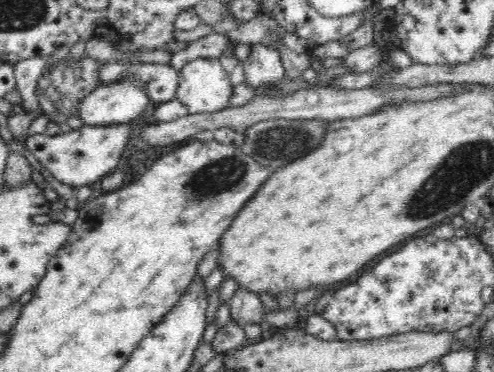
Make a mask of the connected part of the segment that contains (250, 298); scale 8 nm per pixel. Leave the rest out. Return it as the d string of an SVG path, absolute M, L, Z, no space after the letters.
M239 286L229 302L231 320L241 328L249 324L260 325L265 317L265 307L261 299L248 289Z

